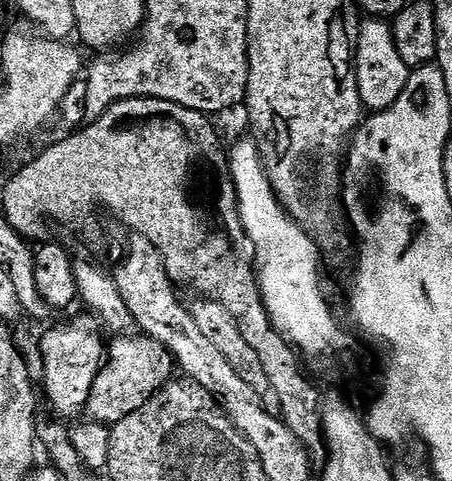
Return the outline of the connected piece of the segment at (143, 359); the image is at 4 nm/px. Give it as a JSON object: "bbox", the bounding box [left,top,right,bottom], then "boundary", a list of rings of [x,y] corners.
{"bbox":[84,334,176,426],"boundary":[[[118,334],[113,337],[114,341],[111,344],[109,341],[103,366],[96,374],[96,380],[92,382],[92,388],[84,407],[85,415],[90,415],[87,417],[95,424],[113,426],[120,423],[124,418],[128,418],[128,414],[136,414],[136,410],[140,410],[140,406],[144,406],[144,402],[148,402],[148,398],[156,395],[165,384],[171,383],[173,376],[170,375],[175,375],[176,365],[168,349],[160,346],[160,342],[156,342],[151,336],[145,334],[134,335]]]}

